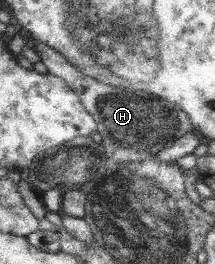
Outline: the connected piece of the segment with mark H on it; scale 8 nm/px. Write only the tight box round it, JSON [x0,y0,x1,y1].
[24,34,192,164]

